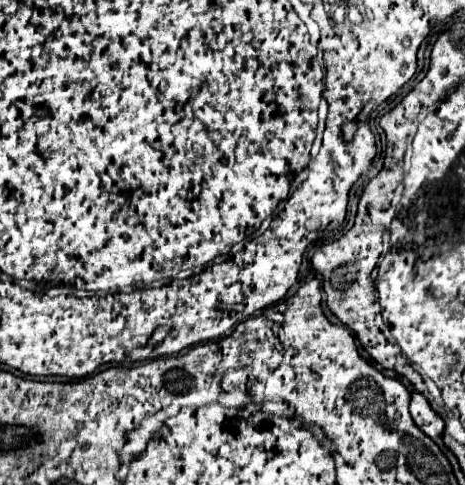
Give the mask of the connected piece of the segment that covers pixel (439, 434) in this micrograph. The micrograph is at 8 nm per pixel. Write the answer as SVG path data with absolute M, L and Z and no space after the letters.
M413 392L413 398L411 398L411 416L413 416L413 422L429 436L433 438L439 446L443 444L443 428L445 428L445 422L443 418L431 408L431 404L427 402L427 398L419 392Z

